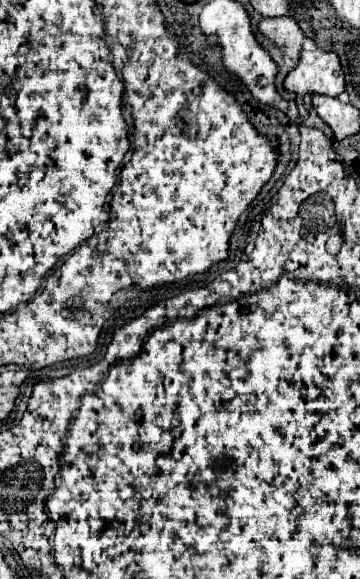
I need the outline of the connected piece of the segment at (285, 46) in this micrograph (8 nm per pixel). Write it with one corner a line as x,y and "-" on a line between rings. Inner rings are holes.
273,17
273,19
263,19
259,23
259,31
271,39
281,51
289,53
293,61
299,61
301,45
305,41
305,35
299,31
297,23
293,17

